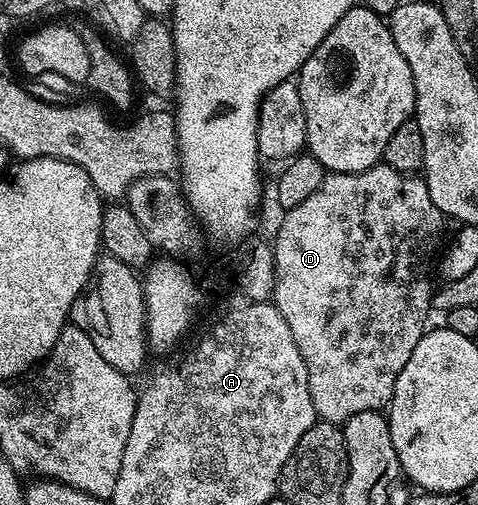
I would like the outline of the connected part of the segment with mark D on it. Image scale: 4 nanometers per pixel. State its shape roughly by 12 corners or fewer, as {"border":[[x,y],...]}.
{"border":[[327,173],[272,241],[315,415],[389,407],[432,314],[425,177]]}

